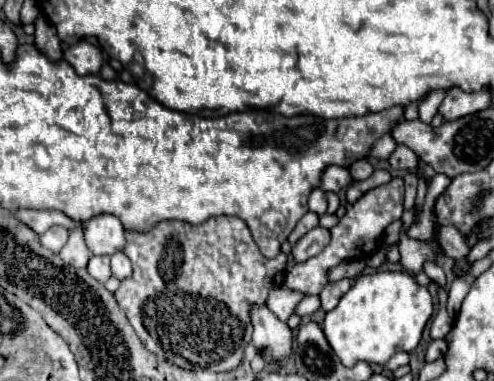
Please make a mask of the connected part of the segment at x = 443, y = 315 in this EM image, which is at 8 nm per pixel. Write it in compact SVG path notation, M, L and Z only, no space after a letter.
M440 288L438 297L440 305L439 314L435 316L435 320L433 320L433 324L431 324L431 330L429 330L429 334L431 334L433 340L435 340L435 338L443 338L443 336L451 330L451 324L453 324L453 318L447 314L446 303L448 296L443 288Z

